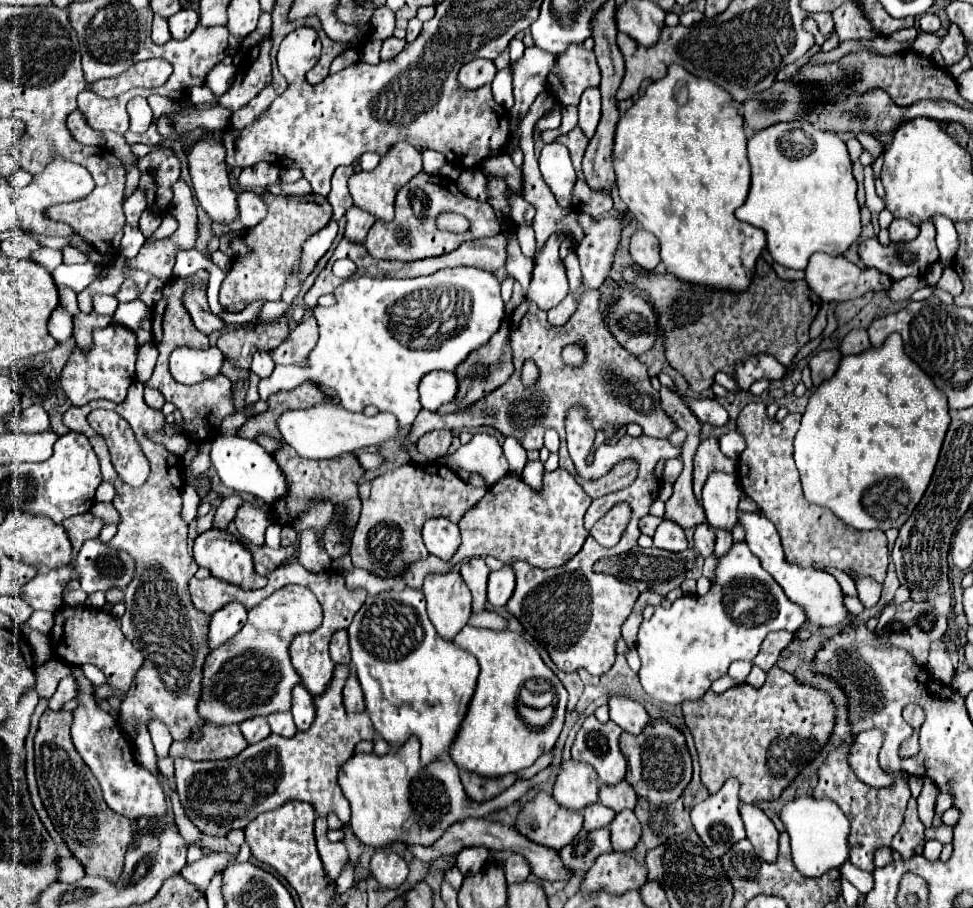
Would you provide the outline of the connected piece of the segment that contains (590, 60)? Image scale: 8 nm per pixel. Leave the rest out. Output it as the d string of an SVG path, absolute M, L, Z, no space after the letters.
M569 44L567 50L555 58L555 66L547 76L547 86L549 92L555 96L555 100L563 106L577 106L581 100L581 94L587 88L597 88L601 82L601 74L599 74L599 66L595 60L593 50L585 50L583 44Z

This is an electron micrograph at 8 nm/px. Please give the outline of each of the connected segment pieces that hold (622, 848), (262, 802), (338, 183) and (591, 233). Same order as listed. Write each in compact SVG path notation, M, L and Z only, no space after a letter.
M623 810L619 812L611 824L611 844L615 852L629 852L635 848L635 844L641 838L641 824L637 824L633 810Z
M337 666L325 694L315 696L317 716L307 732L297 732L293 738L271 734L259 744L245 748L237 758L221 762L193 762L187 758L177 758L173 762L175 784L187 818L203 834L227 836L235 828L245 830L245 826L261 812L275 810L297 800L311 804L321 818L327 818L333 812L343 824L347 824L349 802L341 792L337 774L341 764L353 756L355 746L361 740L373 740L375 734L367 712L349 714L343 706L341 690L347 676L349 666Z
M341 166L335 170L333 174L333 180L331 180L331 192L327 196L331 208L333 208L333 220L339 220L351 206L351 194L349 194L349 188L347 188L347 180L349 176L353 174L353 166Z
M579 214L581 226L585 230L585 240L577 248L579 264L585 290L599 290L605 276L611 270L613 254L623 230L625 220L621 218L603 218L595 222L587 214Z

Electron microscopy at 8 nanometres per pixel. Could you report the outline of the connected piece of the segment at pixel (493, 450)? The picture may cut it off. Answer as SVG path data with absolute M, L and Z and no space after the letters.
M475 434L469 444L463 444L455 454L447 454L445 458L441 458L441 462L479 474L487 488L495 486L509 474L503 448L489 434Z

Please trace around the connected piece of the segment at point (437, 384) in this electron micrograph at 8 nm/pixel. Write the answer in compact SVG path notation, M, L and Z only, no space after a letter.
M429 372L419 382L419 396L421 406L425 410L435 412L441 404L447 404L453 400L453 394L457 392L457 378L453 372Z

